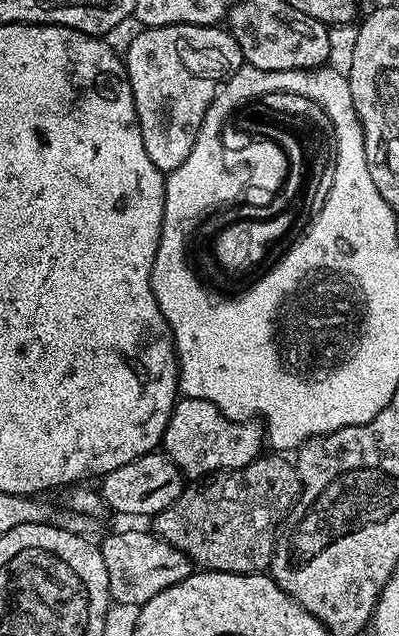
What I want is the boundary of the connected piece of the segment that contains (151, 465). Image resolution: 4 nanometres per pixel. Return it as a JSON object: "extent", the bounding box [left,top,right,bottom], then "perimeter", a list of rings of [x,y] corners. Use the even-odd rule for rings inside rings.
{"extent":[100,450,184,518],"perimeter":[[[155,450],[132,462],[124,462],[124,466],[116,466],[116,470],[101,477],[100,484],[102,502],[109,511],[111,508],[122,516],[153,518],[160,515],[168,506],[172,506],[176,498],[180,498],[184,477],[165,451]]]}

